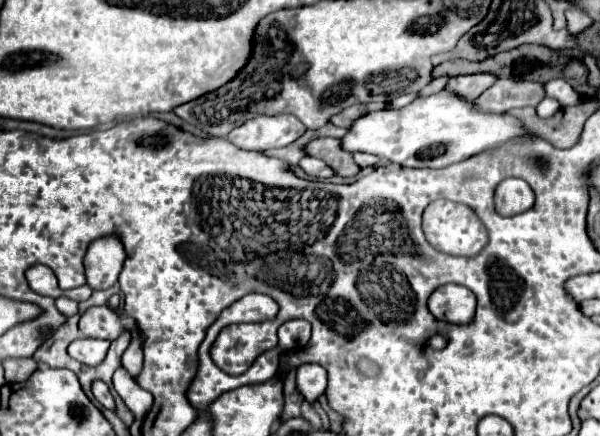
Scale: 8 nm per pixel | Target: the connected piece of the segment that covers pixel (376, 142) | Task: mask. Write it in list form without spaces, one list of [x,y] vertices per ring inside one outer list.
[[[440,91],[430,97],[414,99],[410,105],[406,105],[402,109],[382,109],[382,111],[372,111],[372,113],[358,117],[352,123],[352,127],[348,129],[348,133],[340,139],[340,147],[348,153],[360,151],[360,153],[378,155],[388,161],[400,163],[404,167],[446,167],[446,165],[458,163],[462,159],[468,159],[468,157],[480,153],[482,149],[498,147],[498,145],[506,143],[508,139],[524,135],[524,133],[528,133],[528,131],[520,125],[520,121],[516,117],[498,115],[498,113],[480,113],[472,107],[472,101],[464,101],[462,97],[448,93],[448,91]]]

